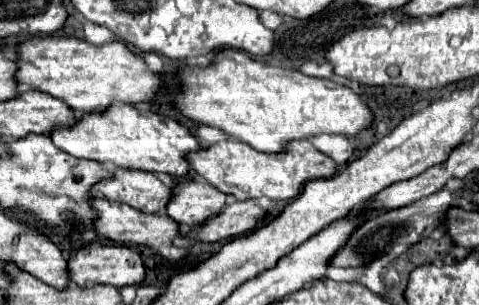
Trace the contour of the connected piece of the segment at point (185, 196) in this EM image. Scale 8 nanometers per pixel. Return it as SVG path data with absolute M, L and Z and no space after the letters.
M180 181L166 207L168 217L180 225L198 227L220 215L226 205L226 195L204 181Z

